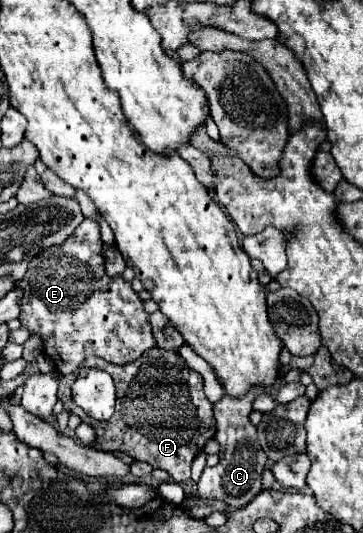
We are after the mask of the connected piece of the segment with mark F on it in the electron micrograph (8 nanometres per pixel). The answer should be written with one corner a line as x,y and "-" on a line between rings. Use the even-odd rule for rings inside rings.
152,347
142,357
136,361
130,361
126,365
112,365
104,363
104,369
112,375
118,391
118,407
116,413
112,415
110,421
94,421
90,419
82,409
72,409
74,415
78,415
82,421
90,423
96,431
96,441
94,449
100,451
126,451
132,455
136,461
146,461
154,469
164,469
170,473
170,477
176,483
188,481
190,479
190,465
194,457
204,449
206,441
216,435
216,419
212,411
212,403
204,395
204,381
202,375
196,373
194,369
186,367
182,355
172,349
160,349

